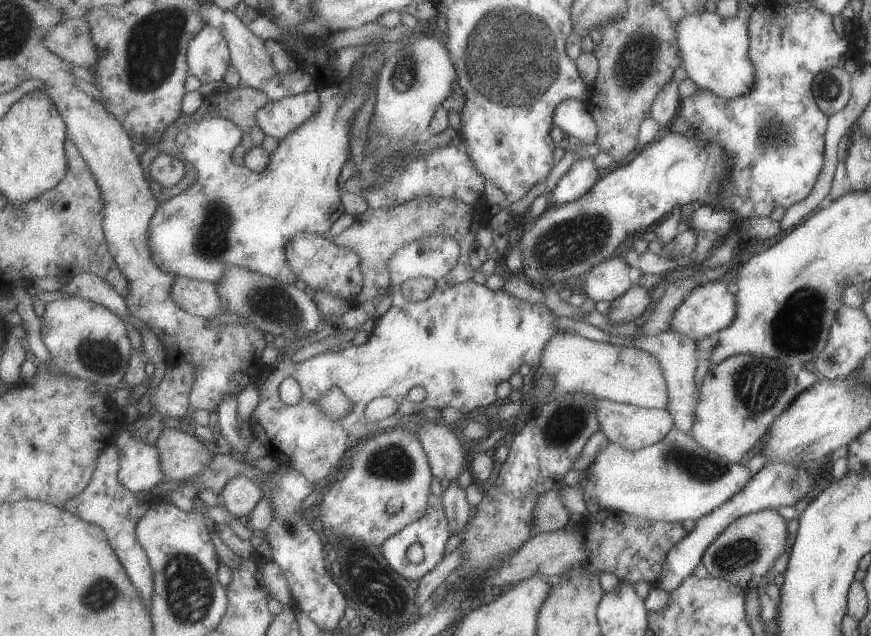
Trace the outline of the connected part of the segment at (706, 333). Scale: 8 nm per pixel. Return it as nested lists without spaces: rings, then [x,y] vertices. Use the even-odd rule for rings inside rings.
[[[712,282],[696,288],[676,310],[671,321],[671,328],[680,335],[688,336],[696,342],[710,337],[715,332],[728,328],[737,314],[737,300],[729,292],[726,282]]]

